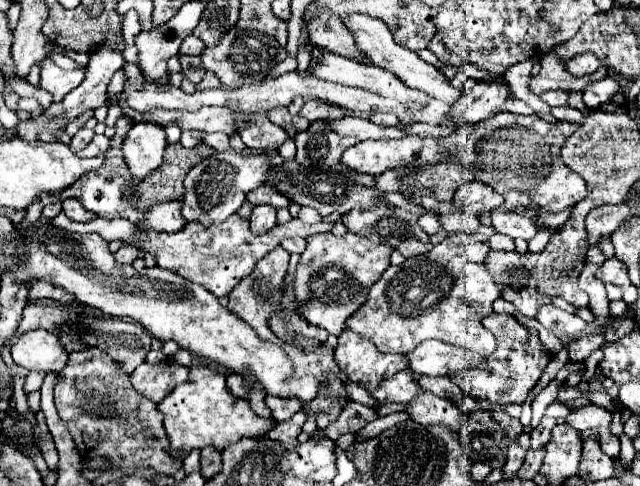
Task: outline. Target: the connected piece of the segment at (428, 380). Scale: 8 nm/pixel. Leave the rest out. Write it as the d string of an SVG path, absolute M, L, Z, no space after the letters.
M413 373L413 375L417 377L417 383L421 385L423 391L437 393L439 397L449 399L449 401L453 401L453 403L457 403L457 401L463 399L463 391L461 391L461 389L457 387L457 383L453 383L453 379L447 377L447 375L443 375L443 377L429 377L429 375L417 375L417 373Z

